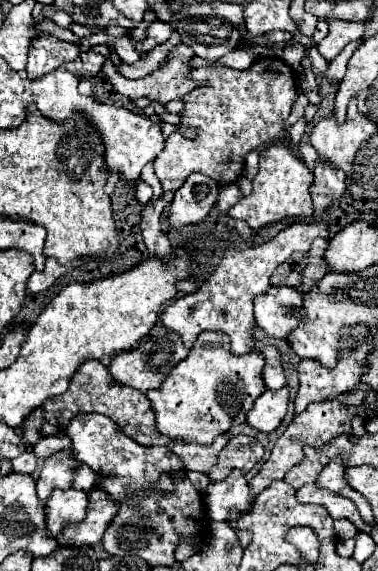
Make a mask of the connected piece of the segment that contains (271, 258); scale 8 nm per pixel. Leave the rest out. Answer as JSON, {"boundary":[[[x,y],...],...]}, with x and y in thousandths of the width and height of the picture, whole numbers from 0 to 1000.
{"boundary":[[[833,385],[823,392],[780,389],[690,431],[601,434],[579,455],[579,462],[558,476],[558,483],[526,501],[521,511],[479,518],[437,539],[437,546],[426,550],[431,574],[474,585],[495,609],[511,606],[511,599],[521,595],[521,588],[537,578],[563,578],[563,581],[590,581],[611,592],[611,616],[616,620],[638,623],[638,620],[664,616],[664,609],[675,609],[685,599],[669,588],[669,574],[675,574],[669,525],[675,525],[675,518],[701,515],[717,504],[712,483],[738,462],[749,462],[780,438],[812,441],[823,424],[839,413],[870,417],[865,392],[854,385]]]}

